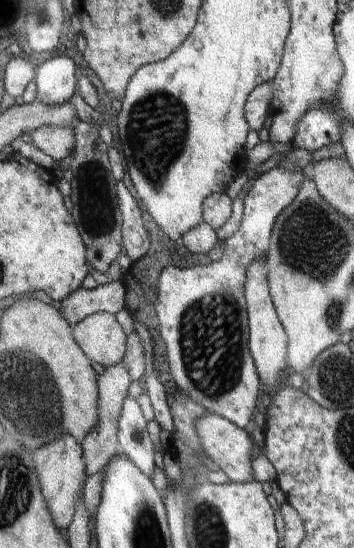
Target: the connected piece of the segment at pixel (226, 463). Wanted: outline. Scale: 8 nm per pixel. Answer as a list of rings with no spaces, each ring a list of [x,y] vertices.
[[[206,412],[201,419],[195,422],[196,433],[200,438],[202,449],[207,457],[219,466],[219,470],[234,483],[248,483],[253,481],[251,475],[251,458],[249,452],[254,448],[253,440],[249,438],[242,428],[225,420],[215,413]]]

